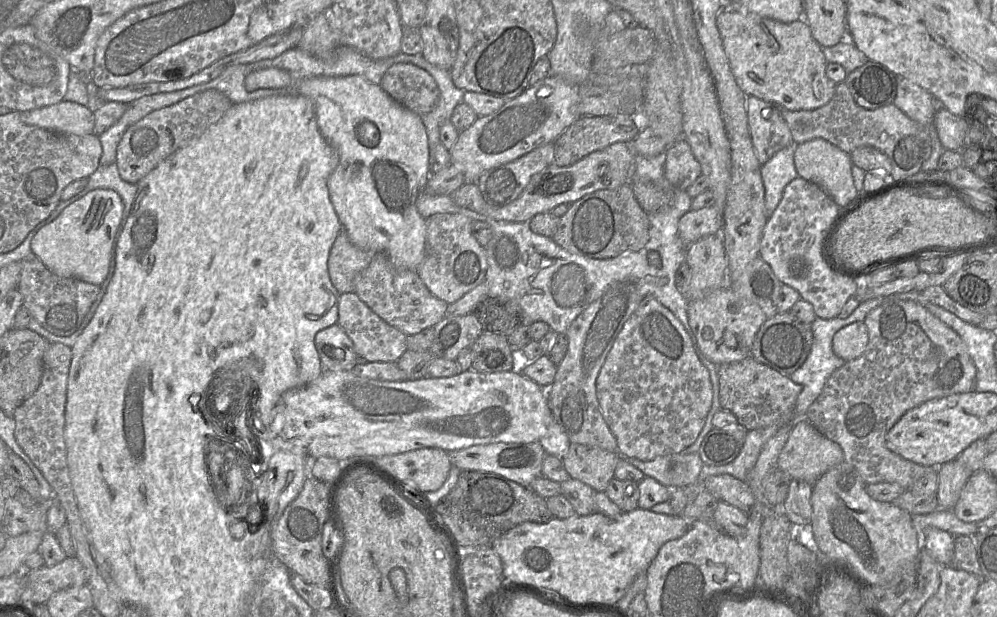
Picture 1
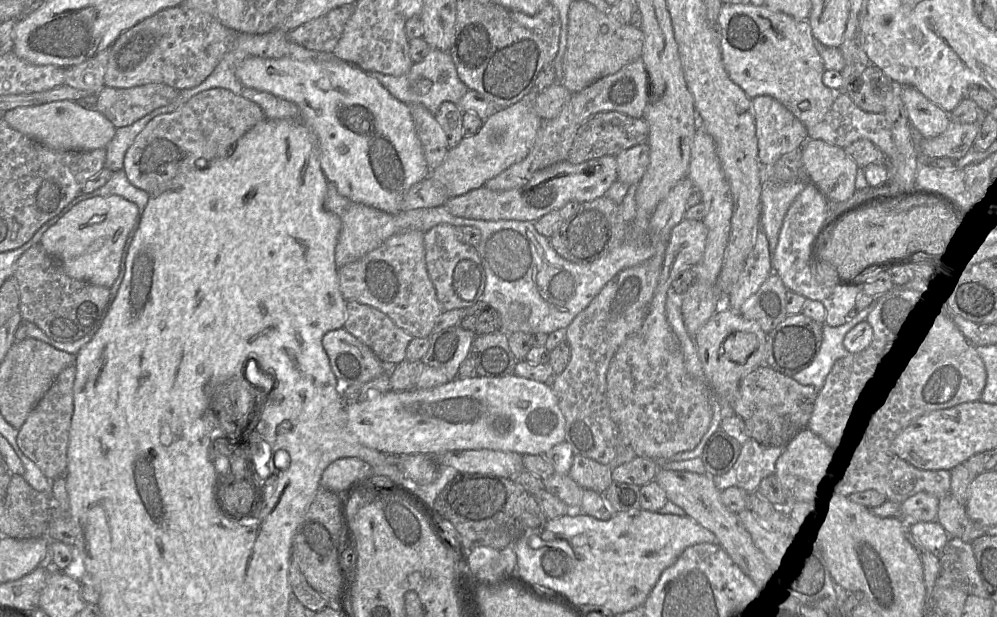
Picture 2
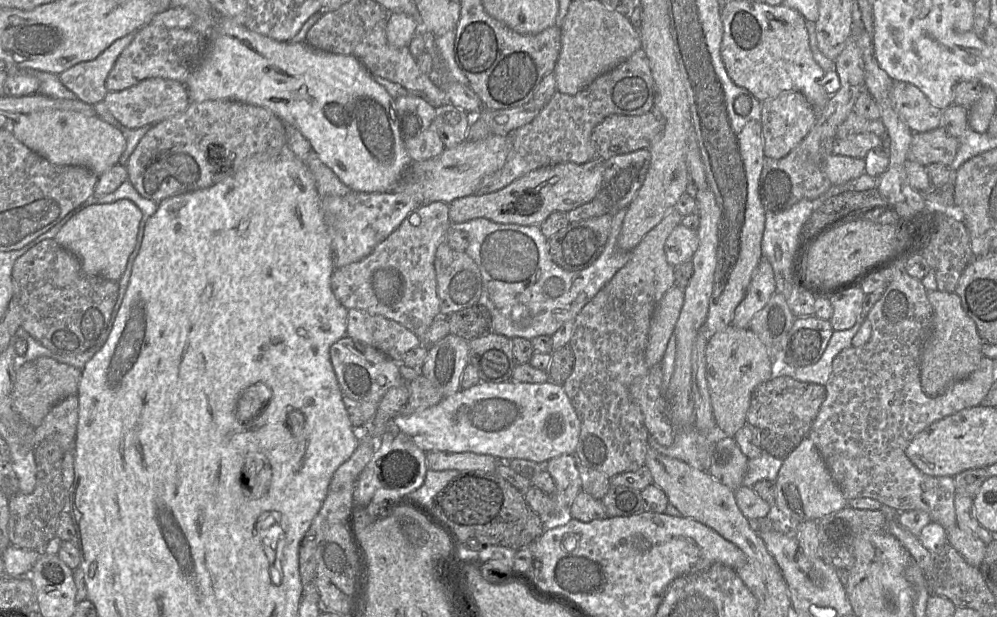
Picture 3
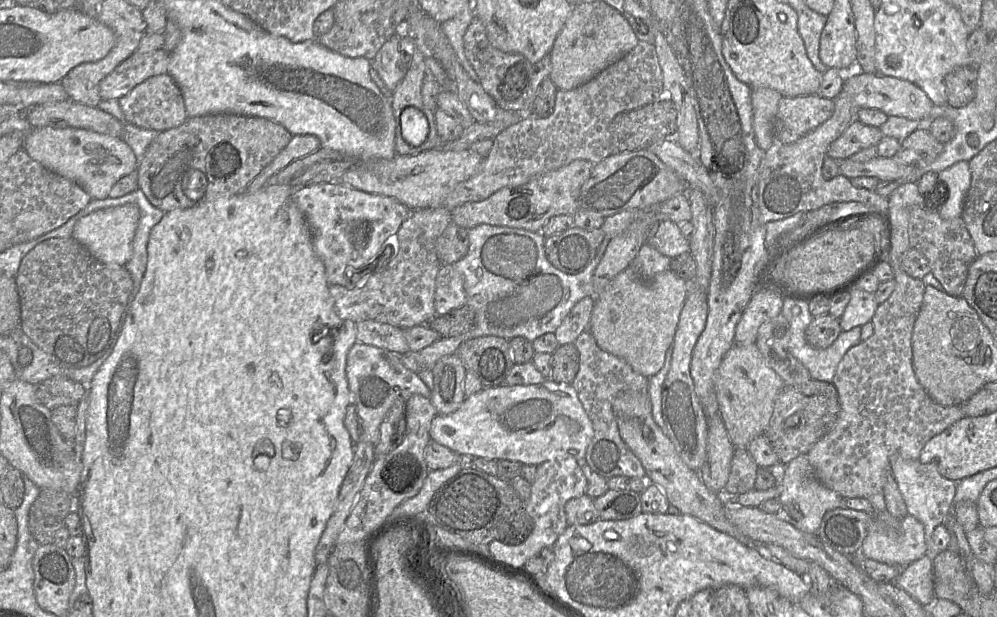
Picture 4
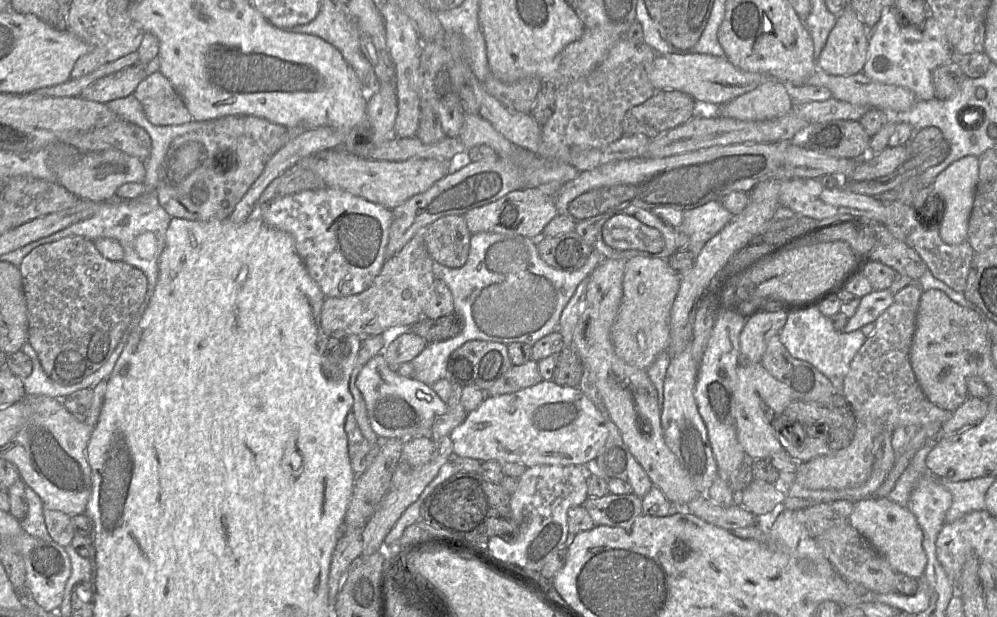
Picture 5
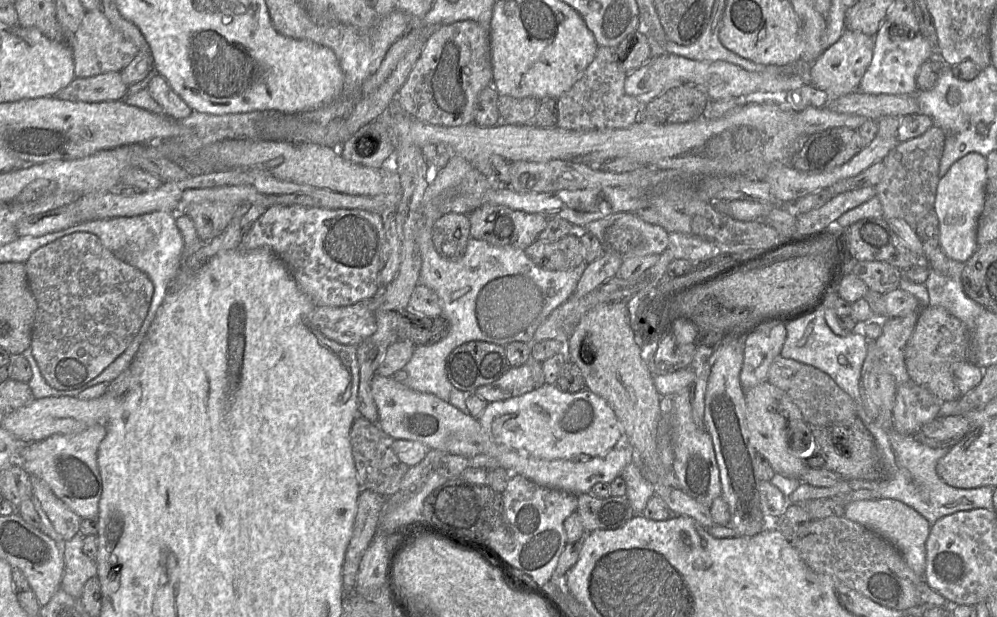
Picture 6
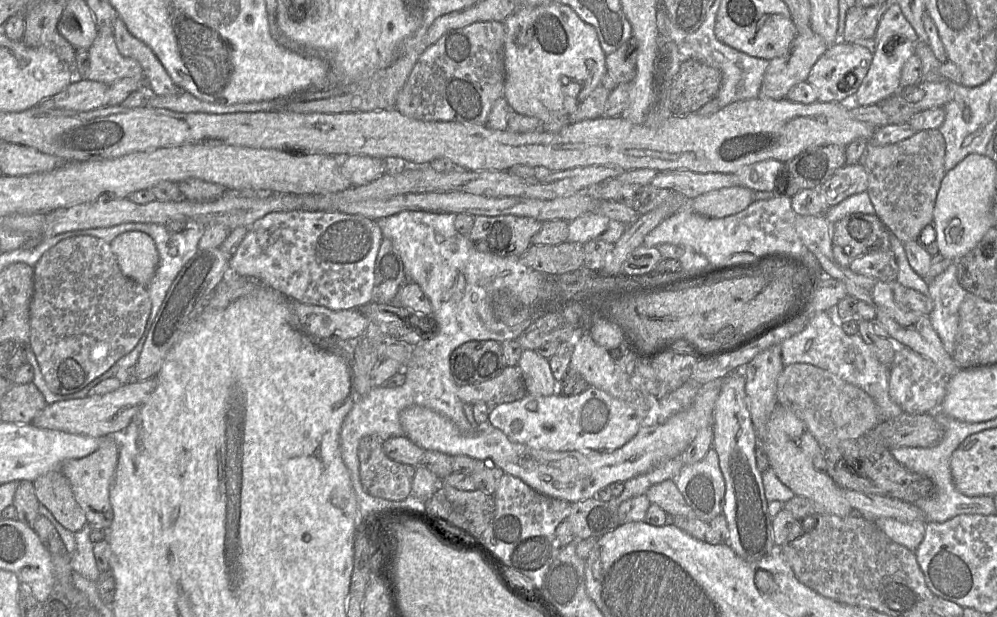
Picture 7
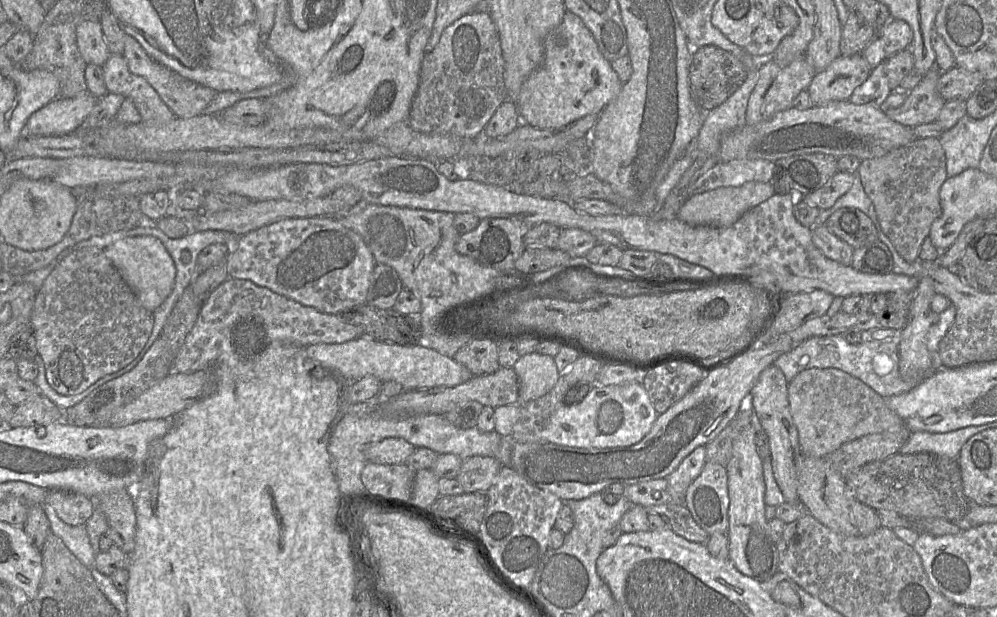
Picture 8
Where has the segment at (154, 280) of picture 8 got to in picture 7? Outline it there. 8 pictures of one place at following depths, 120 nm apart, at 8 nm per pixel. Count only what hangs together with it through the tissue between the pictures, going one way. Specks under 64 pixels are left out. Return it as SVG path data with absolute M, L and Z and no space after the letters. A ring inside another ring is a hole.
M128 231L117 236L110 247L122 273L147 286L159 262L154 240L141 231Z

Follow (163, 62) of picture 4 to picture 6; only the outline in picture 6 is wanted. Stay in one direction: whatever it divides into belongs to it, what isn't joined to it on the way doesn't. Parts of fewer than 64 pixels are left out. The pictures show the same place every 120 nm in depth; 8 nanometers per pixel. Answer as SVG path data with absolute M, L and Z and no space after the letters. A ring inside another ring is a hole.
M108 72L86 78L75 77L55 96L73 102L116 101L126 97L128 88L120 72Z

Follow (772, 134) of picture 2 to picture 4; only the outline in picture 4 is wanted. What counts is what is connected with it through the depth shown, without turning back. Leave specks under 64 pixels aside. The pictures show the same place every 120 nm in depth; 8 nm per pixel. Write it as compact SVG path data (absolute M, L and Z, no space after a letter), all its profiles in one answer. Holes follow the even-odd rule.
M817 94L783 97L774 121L774 138L793 143L831 117L834 100Z

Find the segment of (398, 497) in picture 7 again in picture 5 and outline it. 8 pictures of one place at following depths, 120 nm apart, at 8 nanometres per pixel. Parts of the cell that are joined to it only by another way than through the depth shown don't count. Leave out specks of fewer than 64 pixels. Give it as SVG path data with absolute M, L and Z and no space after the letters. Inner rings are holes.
M350 411L346 416L345 432L348 438L350 463L356 480L357 475L364 473L377 456L379 445L371 444L365 439L353 411Z

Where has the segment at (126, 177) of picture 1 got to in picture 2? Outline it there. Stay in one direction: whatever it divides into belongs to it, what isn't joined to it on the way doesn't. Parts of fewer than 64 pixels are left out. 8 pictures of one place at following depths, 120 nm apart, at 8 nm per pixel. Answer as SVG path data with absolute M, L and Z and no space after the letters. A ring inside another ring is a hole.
M211 88L202 91L175 111L158 115L146 124L125 153L123 171L132 185L151 194L182 169L204 168L209 162L230 155L237 141L265 118L264 112L256 103L227 89Z

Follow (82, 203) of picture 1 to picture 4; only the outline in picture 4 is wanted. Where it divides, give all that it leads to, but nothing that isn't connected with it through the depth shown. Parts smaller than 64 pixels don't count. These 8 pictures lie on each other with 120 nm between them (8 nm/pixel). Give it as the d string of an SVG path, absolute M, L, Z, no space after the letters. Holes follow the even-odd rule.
M135 204L99 209L75 223L72 238L83 245L97 260L124 266L132 257L132 240L139 218L140 211Z

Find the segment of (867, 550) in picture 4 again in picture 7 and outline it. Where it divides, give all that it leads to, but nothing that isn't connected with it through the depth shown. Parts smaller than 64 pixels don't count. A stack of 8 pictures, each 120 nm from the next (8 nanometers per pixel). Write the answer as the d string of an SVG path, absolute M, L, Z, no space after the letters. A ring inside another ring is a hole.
M886 517L873 521L892 541L914 552L925 535L926 521L901 522Z

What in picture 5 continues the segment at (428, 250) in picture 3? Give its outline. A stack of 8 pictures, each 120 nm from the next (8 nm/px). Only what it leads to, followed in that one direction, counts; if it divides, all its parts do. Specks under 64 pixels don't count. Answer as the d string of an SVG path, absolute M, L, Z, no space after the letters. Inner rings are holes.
M422 233L415 235L397 254L387 257L371 285L359 294L326 297L321 310L321 327L326 334L344 331L360 337L382 334L397 325L413 325L423 316L435 281L433 259Z

